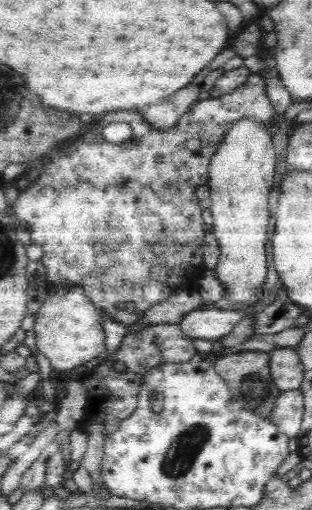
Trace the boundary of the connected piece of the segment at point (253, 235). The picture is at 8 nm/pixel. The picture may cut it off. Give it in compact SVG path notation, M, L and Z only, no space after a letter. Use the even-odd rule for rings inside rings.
M239 119L237 122L233 122L233 126L225 132L225 138L219 142L217 146L217 152L213 154L211 162L209 162L209 182L210 188L210 210L213 216L213 234L217 237L220 246L220 258L218 263L214 266L216 272L216 279L227 288L224 298L231 300L231 302L255 302L259 300L261 296L261 286L265 284L267 280L267 250L265 246L269 243L270 234L272 228L269 226L271 222L271 212L269 211L269 194L273 190L273 184L275 184L275 162L276 157L274 153L273 144L271 144L271 134L269 134L269 127L265 127L265 124L257 123L257 120L253 119Z

